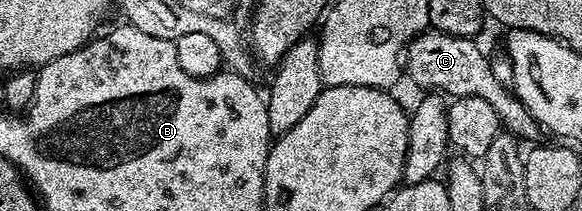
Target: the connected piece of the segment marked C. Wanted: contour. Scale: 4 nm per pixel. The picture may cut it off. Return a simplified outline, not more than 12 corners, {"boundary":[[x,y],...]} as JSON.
{"boundary":[[418,33],[406,76],[423,91],[485,99],[527,143],[541,126],[470,37]]}

